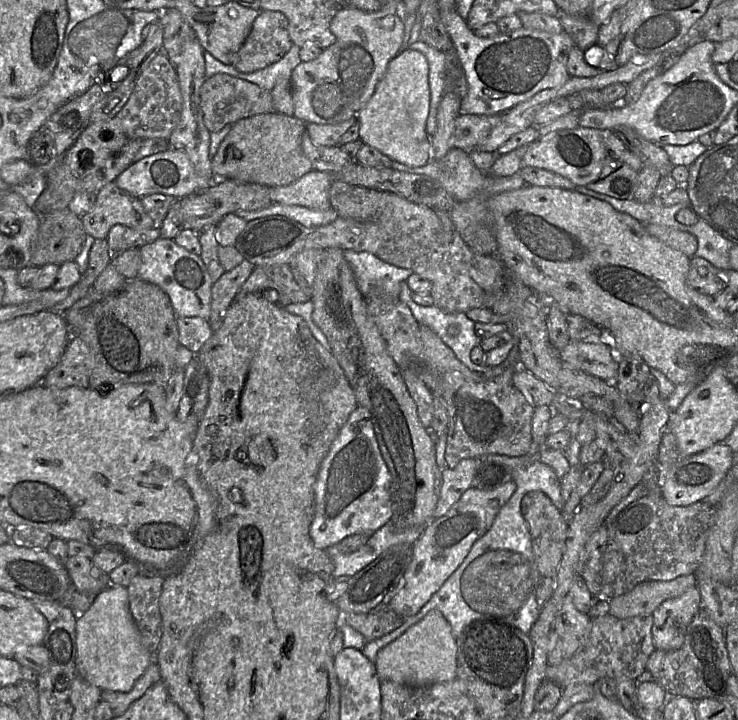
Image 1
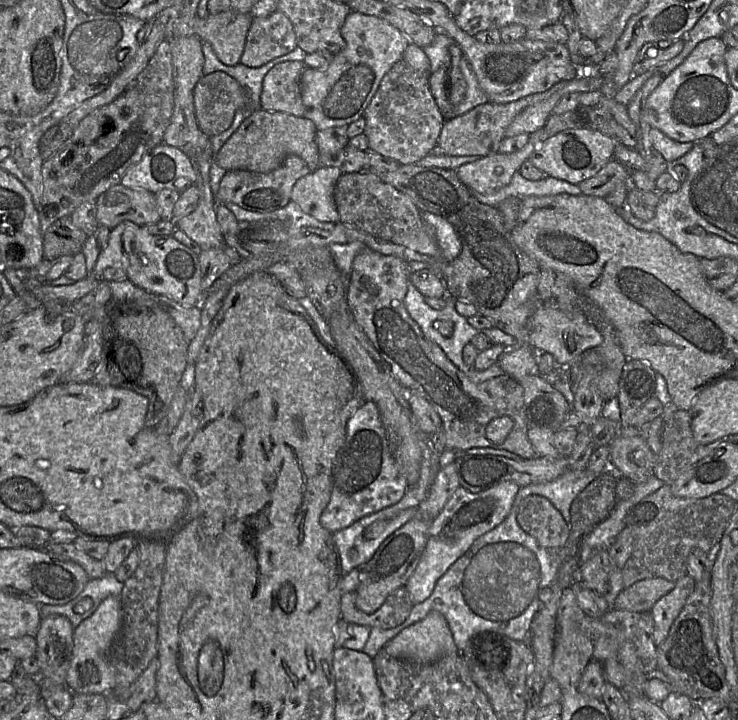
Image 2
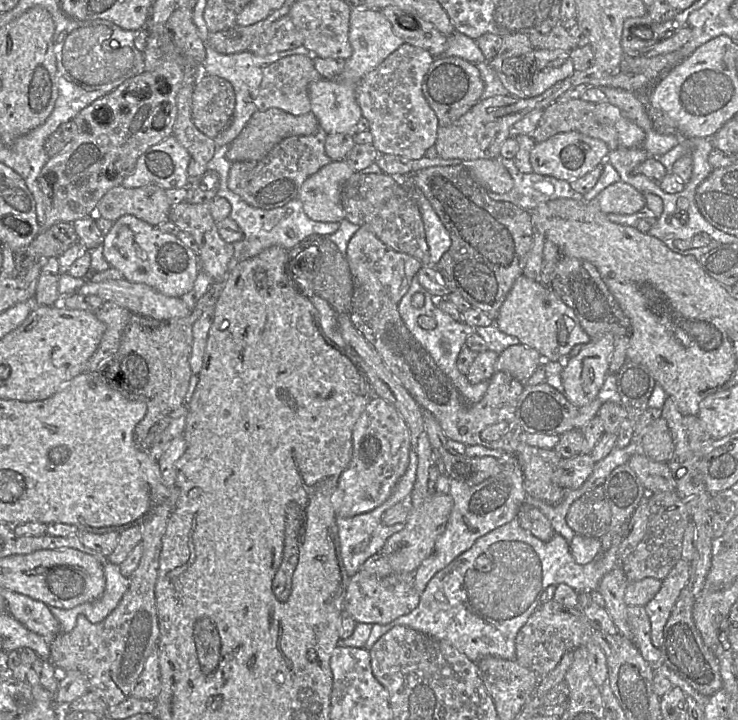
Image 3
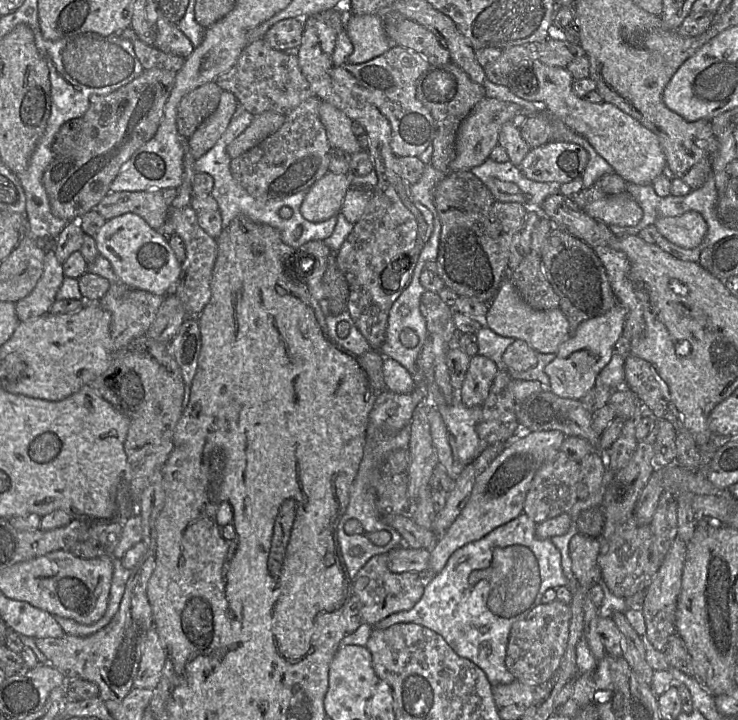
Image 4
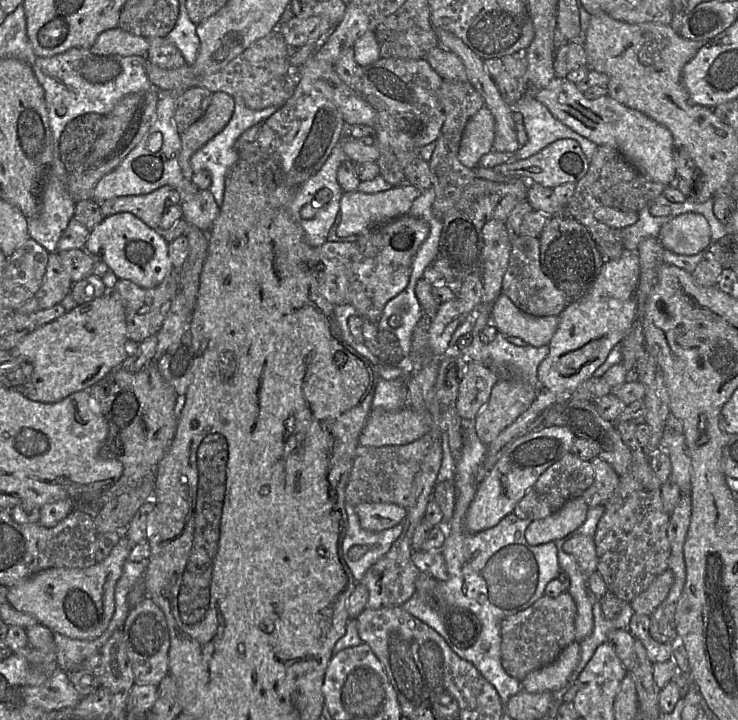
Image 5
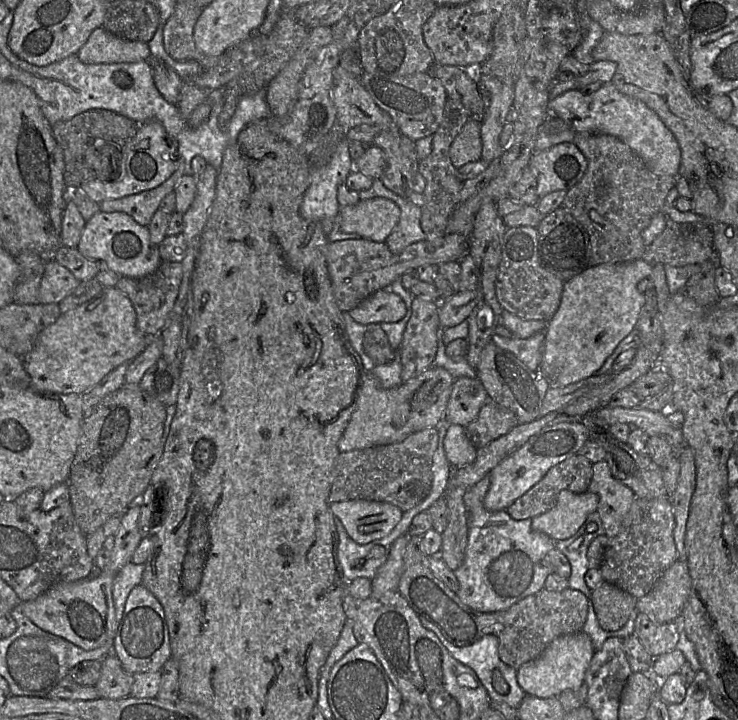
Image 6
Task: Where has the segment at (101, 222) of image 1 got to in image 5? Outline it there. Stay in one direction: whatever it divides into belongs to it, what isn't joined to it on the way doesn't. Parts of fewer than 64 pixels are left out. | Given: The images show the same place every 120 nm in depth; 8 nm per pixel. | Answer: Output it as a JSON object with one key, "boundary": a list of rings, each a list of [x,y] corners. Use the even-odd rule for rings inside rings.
{"boundary":[[[164,185],[147,194],[118,196],[105,200],[99,203],[102,217],[119,212],[130,212],[148,227],[158,230],[166,207],[165,200],[172,189],[171,186]]]}

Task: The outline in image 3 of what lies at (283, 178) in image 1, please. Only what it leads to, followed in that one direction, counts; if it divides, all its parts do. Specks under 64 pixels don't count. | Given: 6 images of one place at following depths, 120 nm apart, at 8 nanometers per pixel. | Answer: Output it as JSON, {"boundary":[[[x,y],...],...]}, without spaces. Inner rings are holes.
{"boundary":[[[278,108],[256,111],[241,133],[229,145],[225,157],[232,163],[258,161],[263,159],[283,139],[290,136],[311,135],[318,129],[318,120],[311,111],[300,116],[294,116]]]}

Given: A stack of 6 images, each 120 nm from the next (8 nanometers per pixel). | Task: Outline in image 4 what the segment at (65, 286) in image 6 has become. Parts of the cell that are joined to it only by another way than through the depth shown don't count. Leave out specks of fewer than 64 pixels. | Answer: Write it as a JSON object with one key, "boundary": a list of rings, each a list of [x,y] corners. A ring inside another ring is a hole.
{"boundary":[[[54,250],[46,252],[44,270],[32,292],[16,303],[16,315],[24,322],[49,312],[56,301],[56,294],[63,282],[63,264]]]}

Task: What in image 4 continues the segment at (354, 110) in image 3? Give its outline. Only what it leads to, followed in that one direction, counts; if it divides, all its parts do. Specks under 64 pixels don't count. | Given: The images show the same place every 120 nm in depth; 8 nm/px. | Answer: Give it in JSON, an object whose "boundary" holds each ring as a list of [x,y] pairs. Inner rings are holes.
{"boundary":[[[348,14],[345,29],[353,45],[353,52],[348,58],[350,64],[368,62],[394,45],[387,36],[383,19],[379,14]],[[322,101],[319,114],[332,148],[338,148],[350,155],[363,150],[352,131],[353,121],[345,113]]]}

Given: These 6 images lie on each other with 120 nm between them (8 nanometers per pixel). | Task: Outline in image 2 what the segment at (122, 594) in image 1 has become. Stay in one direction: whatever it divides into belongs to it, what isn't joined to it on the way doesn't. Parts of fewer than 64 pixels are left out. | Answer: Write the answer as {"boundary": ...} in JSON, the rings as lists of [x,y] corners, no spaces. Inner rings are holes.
{"boundary":[[[108,596],[90,617],[74,629],[72,659],[66,675],[66,687],[72,693],[107,695],[114,689],[116,671],[107,653],[118,637],[121,626],[120,596]]]}

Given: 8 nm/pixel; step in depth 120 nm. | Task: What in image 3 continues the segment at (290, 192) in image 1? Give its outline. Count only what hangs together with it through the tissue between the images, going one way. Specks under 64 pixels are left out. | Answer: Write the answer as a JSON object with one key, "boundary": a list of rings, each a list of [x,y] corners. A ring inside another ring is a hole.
{"boundary":[[[331,161],[308,177],[298,193],[306,215],[314,221],[340,222],[345,218],[341,187],[354,174],[345,161]]]}

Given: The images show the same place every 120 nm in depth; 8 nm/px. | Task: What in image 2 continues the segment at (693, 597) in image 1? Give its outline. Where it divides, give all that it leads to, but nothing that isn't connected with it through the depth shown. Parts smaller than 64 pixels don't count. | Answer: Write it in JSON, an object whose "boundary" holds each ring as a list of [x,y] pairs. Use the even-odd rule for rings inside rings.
{"boundary":[[[688,574],[675,582],[675,587],[661,597],[651,609],[654,620],[653,639],[659,646],[665,641],[670,628],[694,590],[695,580]]]}

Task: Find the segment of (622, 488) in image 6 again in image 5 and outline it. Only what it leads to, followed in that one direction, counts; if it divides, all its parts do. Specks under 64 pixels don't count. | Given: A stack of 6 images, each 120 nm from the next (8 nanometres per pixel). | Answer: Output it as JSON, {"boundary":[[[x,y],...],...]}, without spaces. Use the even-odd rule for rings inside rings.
{"boundary":[[[598,456],[590,461],[594,470],[592,485],[584,491],[582,498],[588,506],[606,505],[614,494],[620,476],[612,466]]]}

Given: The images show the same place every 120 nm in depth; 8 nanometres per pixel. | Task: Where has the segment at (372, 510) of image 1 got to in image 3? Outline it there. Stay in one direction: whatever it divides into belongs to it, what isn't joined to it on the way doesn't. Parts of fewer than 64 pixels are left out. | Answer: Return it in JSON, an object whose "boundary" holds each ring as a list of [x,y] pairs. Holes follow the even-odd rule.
{"boundary":[[[379,396],[370,400],[356,421],[352,442],[350,463],[341,473],[334,493],[335,515],[341,518],[367,513],[383,504],[409,465],[409,428],[395,407]]]}

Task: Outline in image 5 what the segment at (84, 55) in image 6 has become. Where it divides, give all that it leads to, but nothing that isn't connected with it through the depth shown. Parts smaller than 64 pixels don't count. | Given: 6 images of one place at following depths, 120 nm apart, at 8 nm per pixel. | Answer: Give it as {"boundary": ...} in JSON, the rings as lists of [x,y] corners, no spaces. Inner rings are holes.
{"boundary":[[[117,27],[103,31],[89,49],[98,56],[145,56],[149,43],[146,38]]]}

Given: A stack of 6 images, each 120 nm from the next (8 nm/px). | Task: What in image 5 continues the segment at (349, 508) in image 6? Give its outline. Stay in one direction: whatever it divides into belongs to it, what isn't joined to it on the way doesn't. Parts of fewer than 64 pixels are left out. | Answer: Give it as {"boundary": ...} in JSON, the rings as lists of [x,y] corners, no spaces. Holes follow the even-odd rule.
{"boundary":[[[360,503],[355,506],[363,529],[380,532],[403,523],[406,509],[394,503]]]}

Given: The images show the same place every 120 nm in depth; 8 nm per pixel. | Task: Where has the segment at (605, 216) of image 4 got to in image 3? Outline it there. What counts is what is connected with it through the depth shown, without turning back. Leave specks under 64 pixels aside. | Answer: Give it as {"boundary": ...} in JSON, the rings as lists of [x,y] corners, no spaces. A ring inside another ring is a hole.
{"boundary":[[[618,181],[601,191],[596,197],[599,209],[605,214],[635,214],[646,207],[643,193],[633,186]]]}

